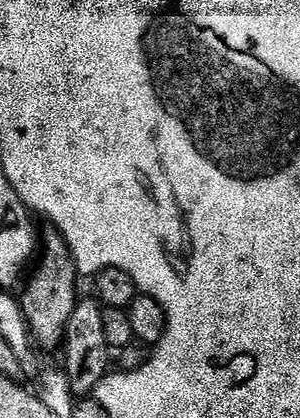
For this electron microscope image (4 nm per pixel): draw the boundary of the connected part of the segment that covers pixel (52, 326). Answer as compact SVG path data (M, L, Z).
M50 233L46 240L41 240L40 254L37 256L38 268L31 270L30 284L26 292L20 295L22 312L26 318L26 324L30 326L30 333L35 344L42 347L54 347L63 342L66 337L68 317L72 317L72 309L76 309L80 298L78 282L80 276L74 262L70 259L70 250L63 241L62 236Z

